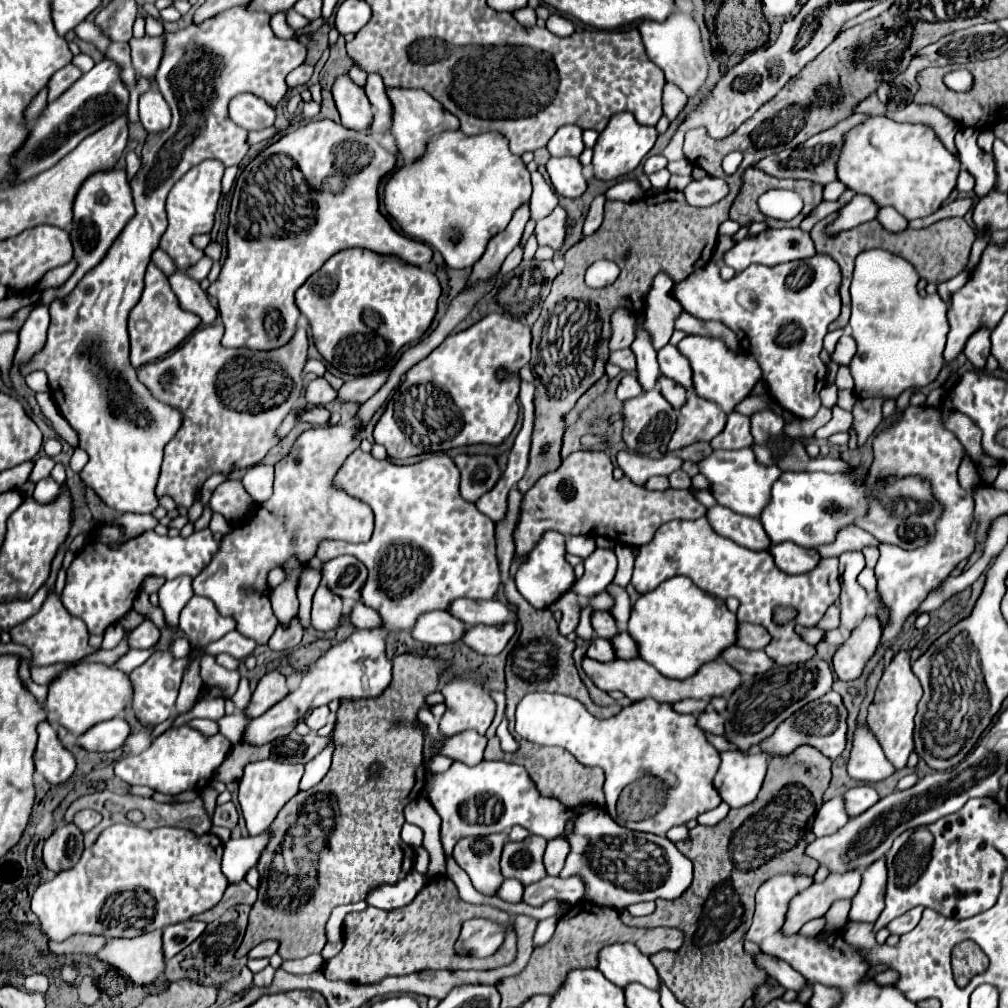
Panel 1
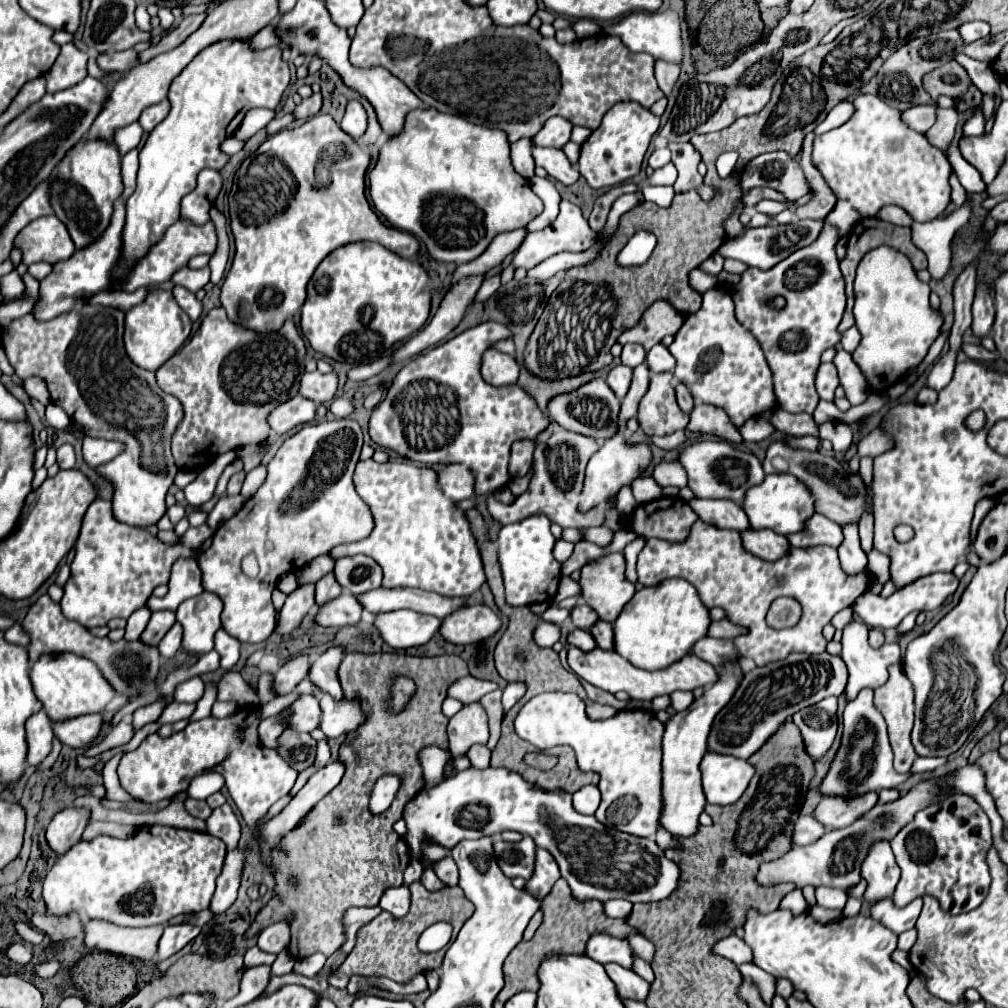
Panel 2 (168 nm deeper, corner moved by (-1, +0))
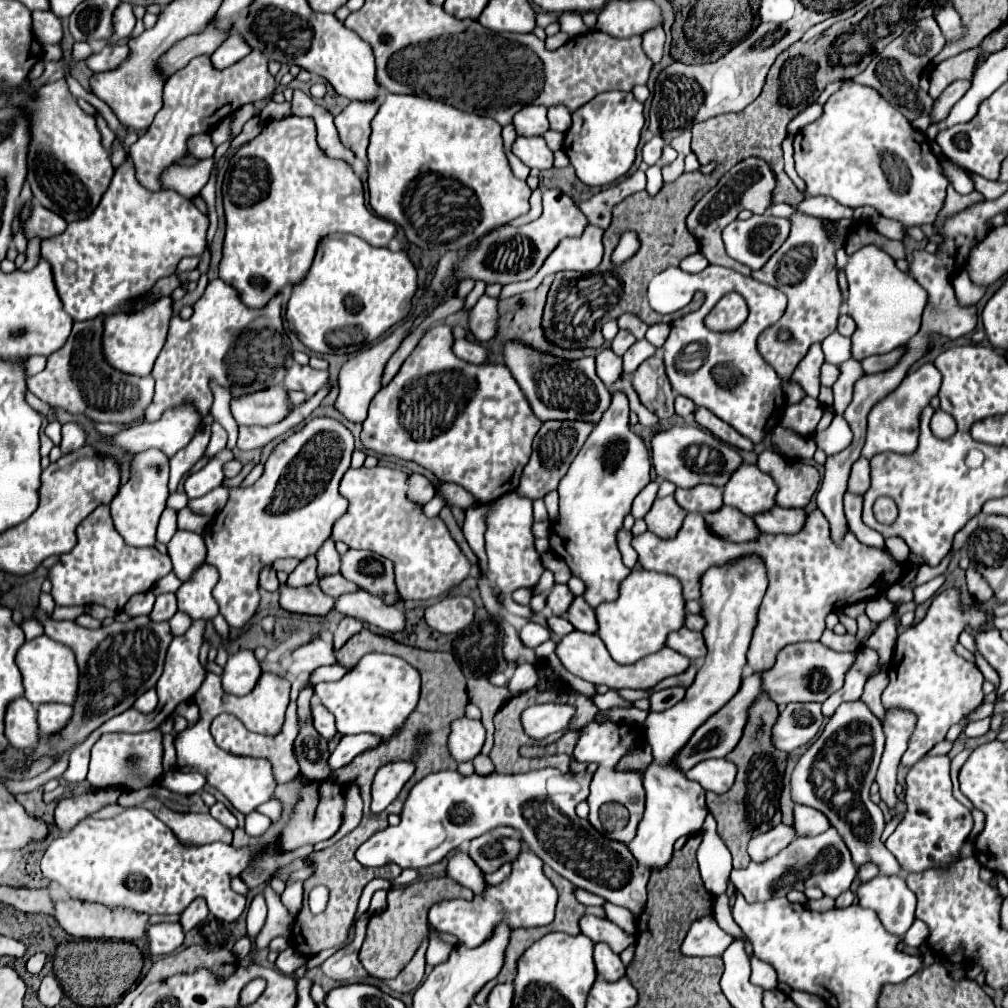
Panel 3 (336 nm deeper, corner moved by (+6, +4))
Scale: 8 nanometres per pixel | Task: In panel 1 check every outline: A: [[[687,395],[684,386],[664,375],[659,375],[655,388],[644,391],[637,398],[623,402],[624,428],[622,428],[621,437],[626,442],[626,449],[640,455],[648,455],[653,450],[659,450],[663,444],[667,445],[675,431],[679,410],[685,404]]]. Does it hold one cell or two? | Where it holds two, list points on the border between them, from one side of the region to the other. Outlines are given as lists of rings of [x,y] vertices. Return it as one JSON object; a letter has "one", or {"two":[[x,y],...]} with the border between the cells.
{"A":{"two":[[656,385],[661,395],[678,411]]}}

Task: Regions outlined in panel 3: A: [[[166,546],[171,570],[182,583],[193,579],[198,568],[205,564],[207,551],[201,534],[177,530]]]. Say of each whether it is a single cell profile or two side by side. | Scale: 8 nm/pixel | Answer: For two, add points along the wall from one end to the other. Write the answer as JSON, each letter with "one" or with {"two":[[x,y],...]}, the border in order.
{"A":"one"}

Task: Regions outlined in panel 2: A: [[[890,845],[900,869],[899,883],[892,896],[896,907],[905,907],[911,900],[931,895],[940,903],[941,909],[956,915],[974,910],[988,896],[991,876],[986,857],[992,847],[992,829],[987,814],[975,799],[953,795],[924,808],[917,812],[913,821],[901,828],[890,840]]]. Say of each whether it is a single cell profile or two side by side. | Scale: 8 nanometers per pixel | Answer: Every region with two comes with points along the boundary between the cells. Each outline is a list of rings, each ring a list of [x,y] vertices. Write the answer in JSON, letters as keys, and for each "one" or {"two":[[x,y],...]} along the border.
{"A":"one"}

